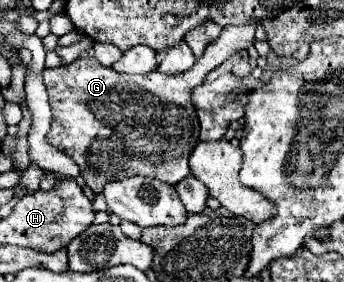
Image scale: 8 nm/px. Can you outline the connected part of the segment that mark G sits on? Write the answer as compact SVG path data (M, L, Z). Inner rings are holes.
M250 21L250 23L244 23L244 25L228 25L228 27L224 27L222 33L220 33L220 37L214 39L214 41L204 49L202 57L192 65L192 69L188 69L186 73L178 73L178 75L164 75L164 73L160 73L158 69L154 69L154 71L150 71L150 73L144 73L144 75L122 75L122 73L112 71L110 67L100 65L94 57L80 57L80 59L76 59L76 61L70 63L70 65L62 65L62 67L56 67L56 69L44 69L44 85L46 85L46 89L48 89L50 107L52 107L52 125L50 125L50 131L48 131L48 135L46 135L48 143L54 145L56 149L68 153L68 155L74 159L74 163L80 167L82 177L84 177L84 181L86 181L88 185L92 183L92 179L94 179L94 185L96 185L96 179L98 179L98 181L102 181L102 179L108 181L108 179L132 177L132 175L144 175L144 177L160 179L160 181L164 181L164 183L168 183L168 185L176 185L178 181L182 181L184 177L190 175L188 157L190 157L192 149L196 147L198 131L200 131L196 111L194 111L194 107L192 107L192 103L190 103L190 91L192 91L196 85L202 83L202 79L206 77L206 73L210 73L214 67L218 67L222 61L226 61L232 53L236 53L236 51L240 51L240 49L246 49L246 47L254 41L254 31L256 31L256 27L258 27L258 21Z

